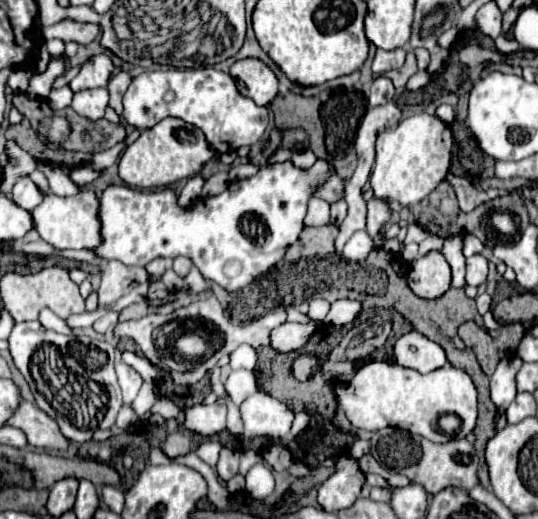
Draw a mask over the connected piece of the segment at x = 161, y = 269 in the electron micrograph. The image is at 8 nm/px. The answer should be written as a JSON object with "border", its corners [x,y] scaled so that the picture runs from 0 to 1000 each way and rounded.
{"border":[[[294,497],[271,513],[271,524],[279,528],[279,536],[297,536],[316,516],[320,516],[320,497]]]}

